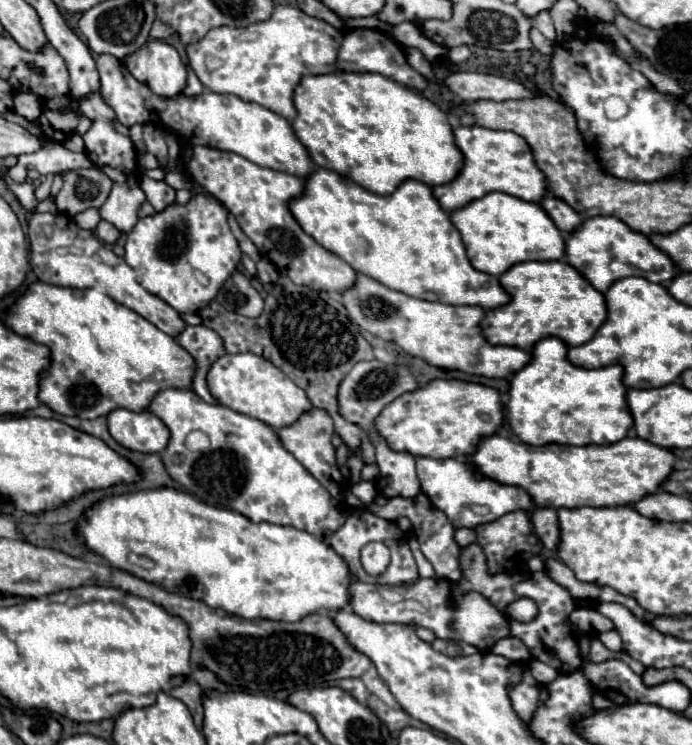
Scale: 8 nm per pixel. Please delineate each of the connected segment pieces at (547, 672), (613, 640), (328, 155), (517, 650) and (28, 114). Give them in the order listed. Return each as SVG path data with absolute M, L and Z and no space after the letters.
M532 660L530 662L530 674L540 682L540 684L550 684L558 672L556 668L548 668L548 664L540 664L540 660Z
M616 630L602 632L602 634L598 634L598 638L602 640L602 644L604 644L606 648L610 648L610 650L614 650L614 652L620 652L620 650L622 650L622 638L620 638L620 634L618 634Z
M354 72L304 76L294 92L294 104L298 116L292 122L292 128L298 140L310 150L310 156L318 168L334 170L374 194L388 196L410 178L420 180L430 188L444 186L458 176L464 164L464 156L460 148L456 148L446 112L442 112L428 98L408 90L402 84L396 84L394 80L388 80L386 76Z
M506 636L504 640L498 640L498 642L494 644L492 652L494 652L494 654L500 654L500 656L506 656L506 658L510 658L510 660L518 660L518 662L520 662L520 660L522 660L522 662L530 660L528 648L524 648L524 644L520 644L520 640L516 640L514 636Z
M18 92L14 96L14 112L24 116L24 118L30 118L30 120L36 120L42 112L42 106L40 106L40 100L30 94L30 92Z

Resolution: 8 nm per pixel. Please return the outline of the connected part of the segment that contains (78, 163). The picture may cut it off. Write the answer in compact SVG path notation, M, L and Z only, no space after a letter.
M44 142L44 148L34 154L22 154L14 166L8 168L8 176L14 182L26 182L26 174L30 168L38 170L42 176L56 174L56 172L68 172L78 168L92 168L94 164L88 160L88 156L76 154L66 150L62 144L56 142Z

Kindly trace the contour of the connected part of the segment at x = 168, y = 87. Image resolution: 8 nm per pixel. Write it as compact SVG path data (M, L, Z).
M148 40L140 50L124 60L136 80L148 84L156 96L176 98L186 88L186 64L178 50L162 40Z

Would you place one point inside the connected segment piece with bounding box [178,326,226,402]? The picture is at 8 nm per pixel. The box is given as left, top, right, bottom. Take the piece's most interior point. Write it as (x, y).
(203, 344)

